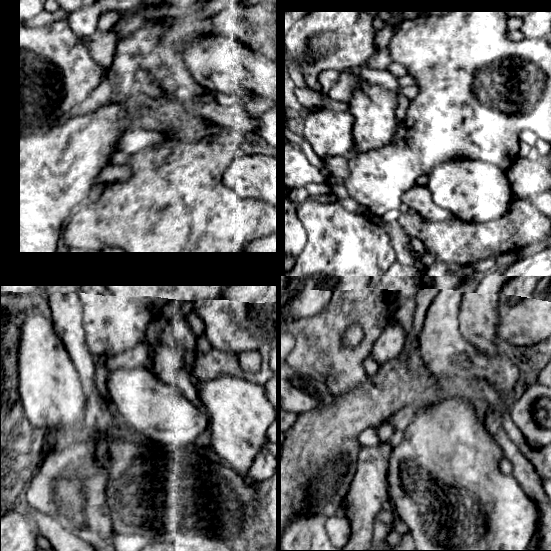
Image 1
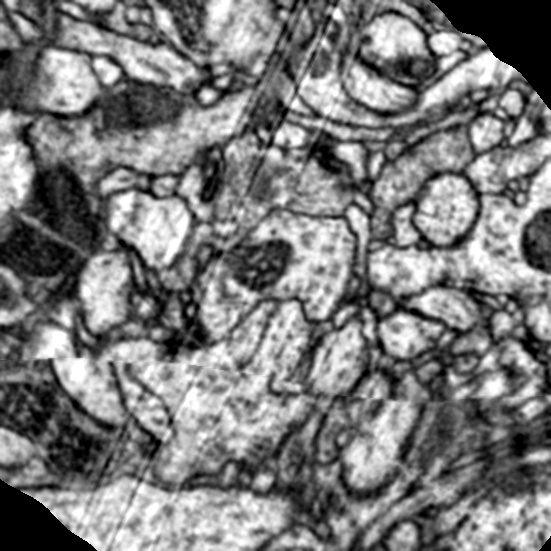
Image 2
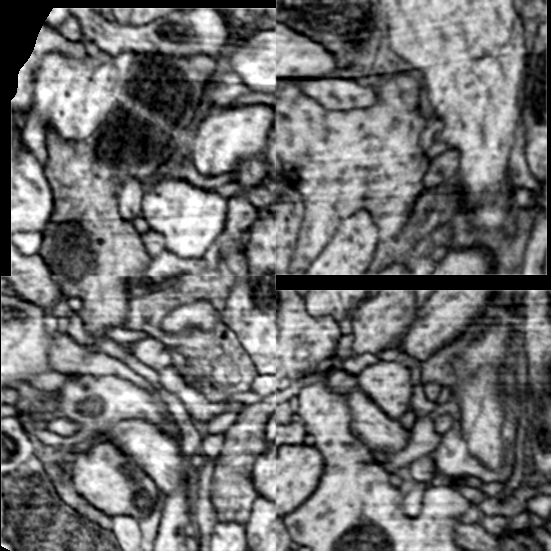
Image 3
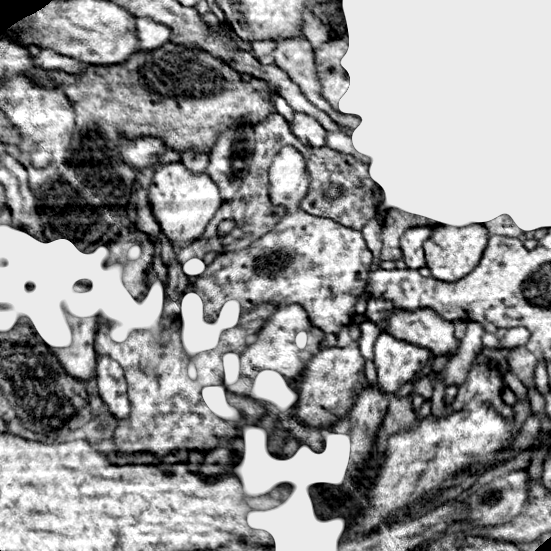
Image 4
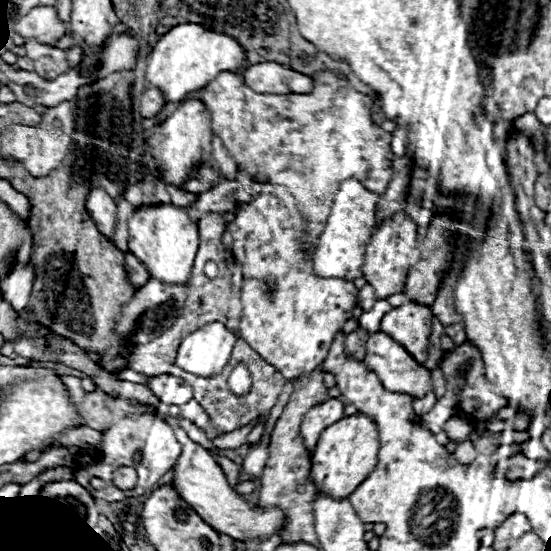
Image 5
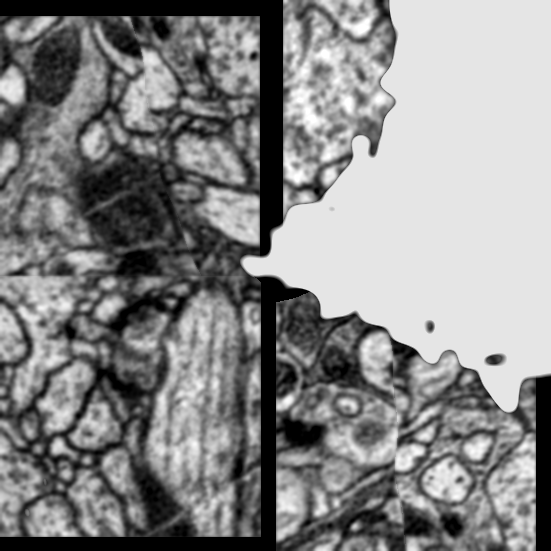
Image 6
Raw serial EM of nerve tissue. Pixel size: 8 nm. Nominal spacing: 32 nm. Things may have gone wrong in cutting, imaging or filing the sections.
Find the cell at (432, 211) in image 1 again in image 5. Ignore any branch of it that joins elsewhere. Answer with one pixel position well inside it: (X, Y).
(315, 419)

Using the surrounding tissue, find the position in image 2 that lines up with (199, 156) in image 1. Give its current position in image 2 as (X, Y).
(277, 425)

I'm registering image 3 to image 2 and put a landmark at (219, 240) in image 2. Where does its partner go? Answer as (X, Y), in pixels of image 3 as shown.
(232, 266)

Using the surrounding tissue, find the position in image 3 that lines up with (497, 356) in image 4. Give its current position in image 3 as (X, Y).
(427, 480)

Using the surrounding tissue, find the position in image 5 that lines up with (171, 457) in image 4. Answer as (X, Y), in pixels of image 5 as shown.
(377, 104)

